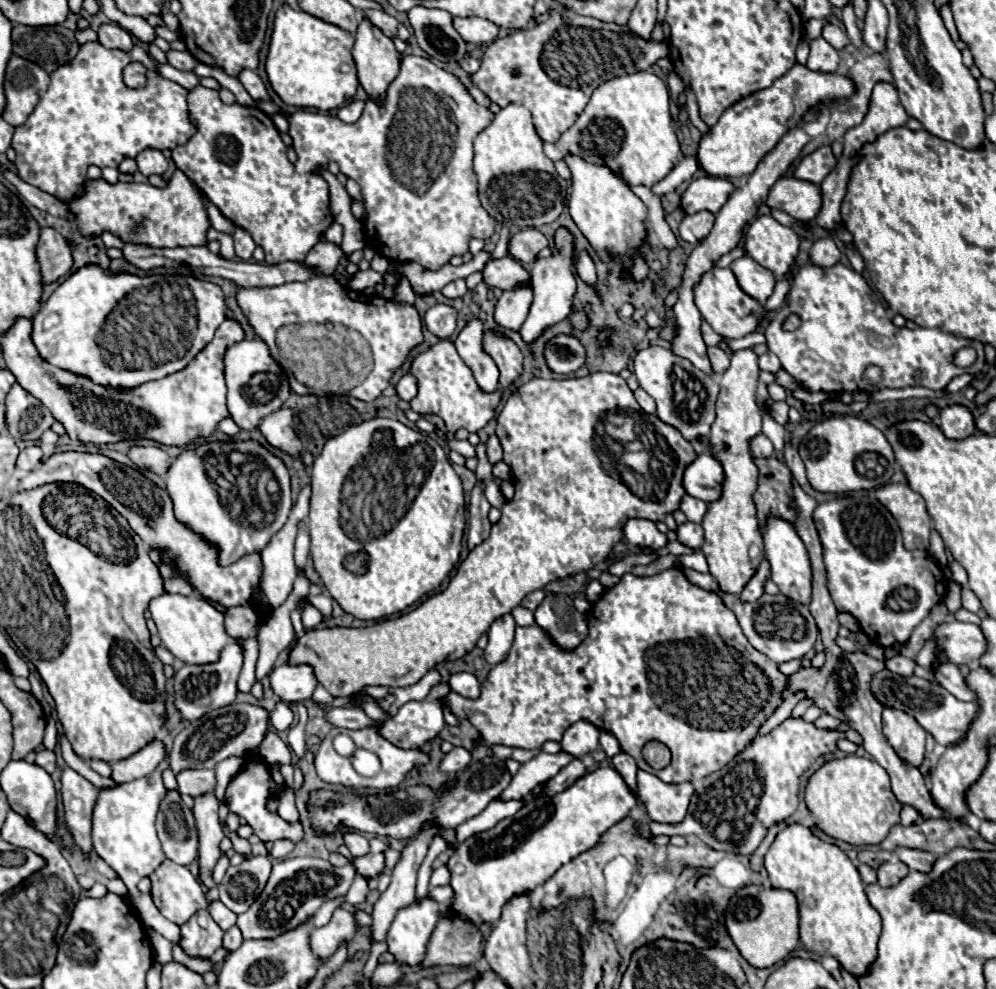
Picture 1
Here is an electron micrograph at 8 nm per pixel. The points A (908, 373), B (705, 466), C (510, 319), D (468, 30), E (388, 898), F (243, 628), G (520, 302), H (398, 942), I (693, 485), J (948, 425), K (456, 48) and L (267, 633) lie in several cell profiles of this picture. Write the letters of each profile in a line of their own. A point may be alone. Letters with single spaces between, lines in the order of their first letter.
A
B I
C G
D
E
F
H
J
K
L

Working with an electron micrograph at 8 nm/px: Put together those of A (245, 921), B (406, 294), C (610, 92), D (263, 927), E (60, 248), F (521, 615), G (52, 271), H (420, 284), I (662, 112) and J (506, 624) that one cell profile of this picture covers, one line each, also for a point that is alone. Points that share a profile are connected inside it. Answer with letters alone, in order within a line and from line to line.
A D
B
C I
E G
F
H
J

